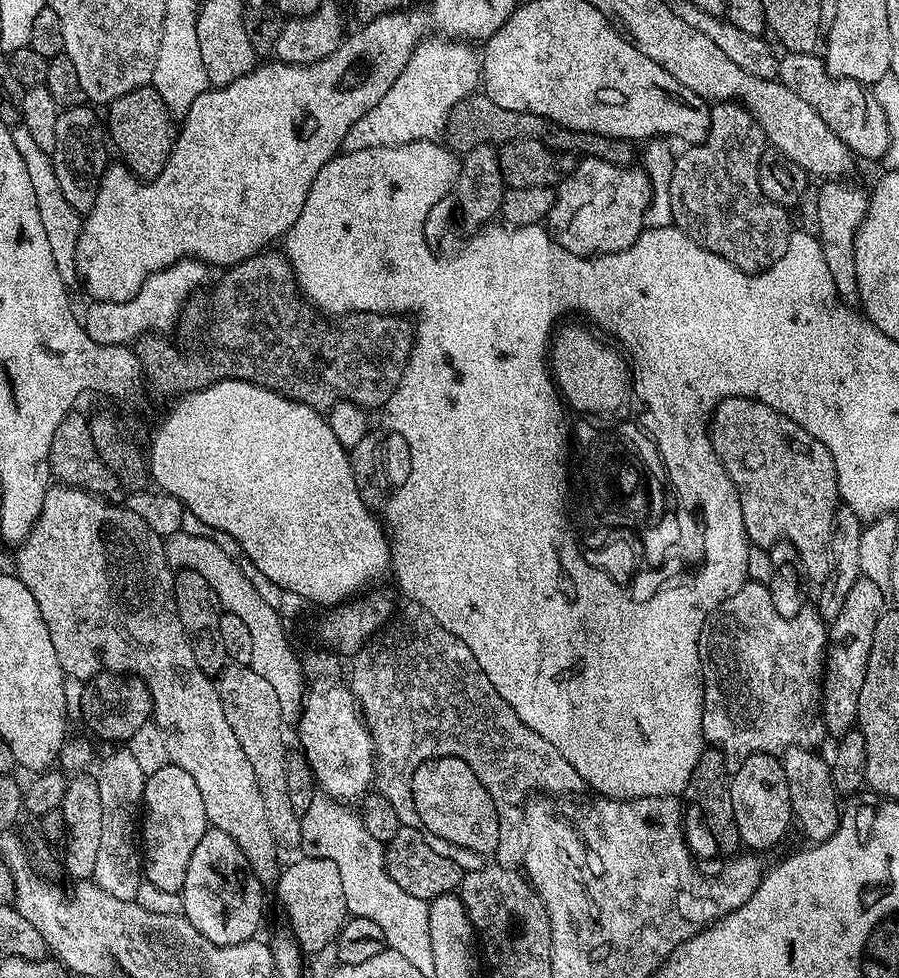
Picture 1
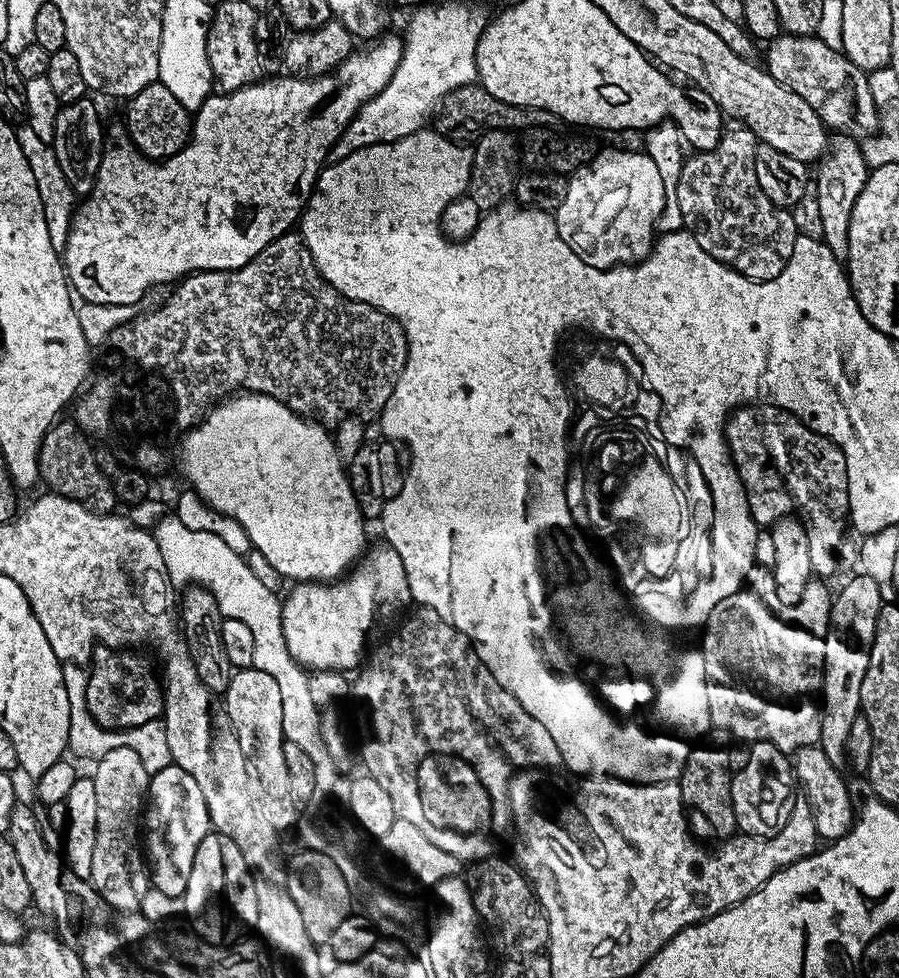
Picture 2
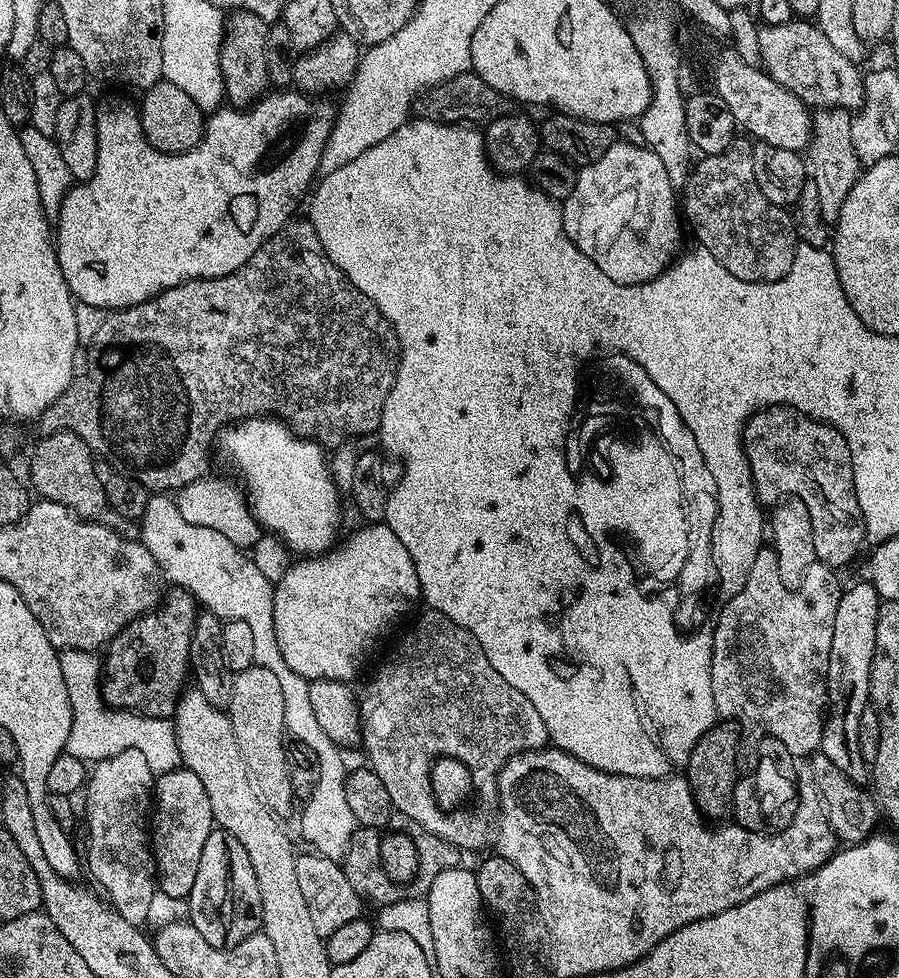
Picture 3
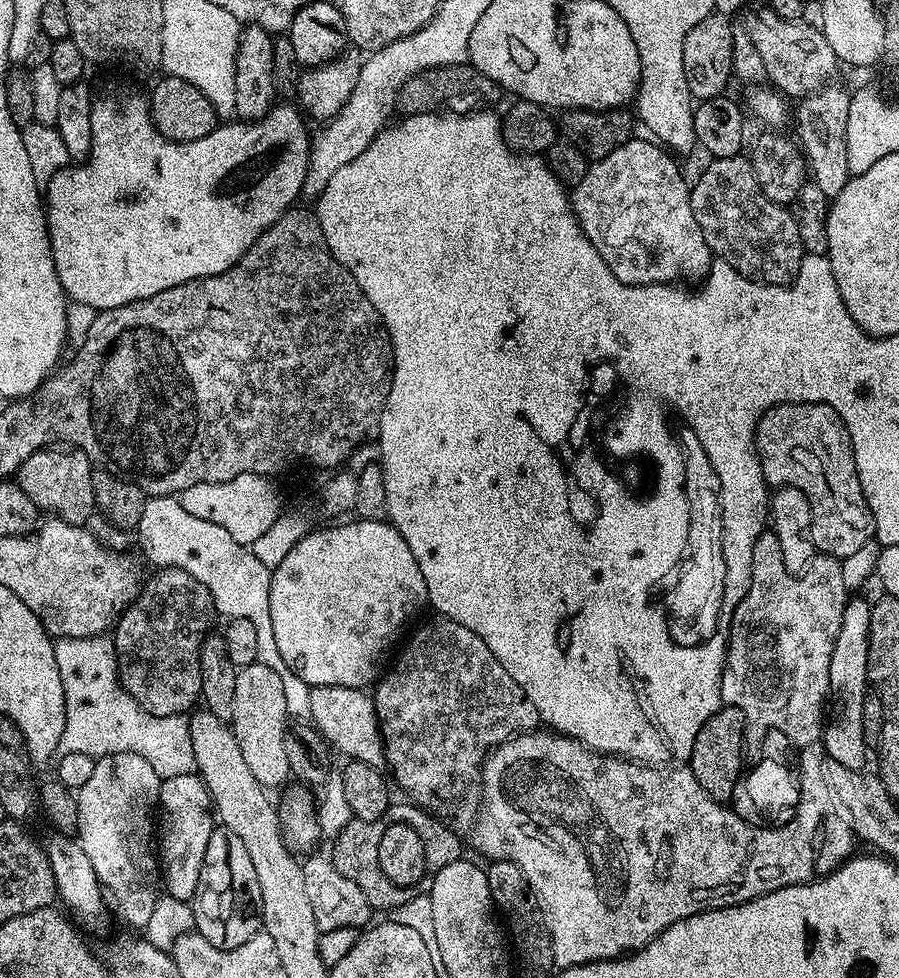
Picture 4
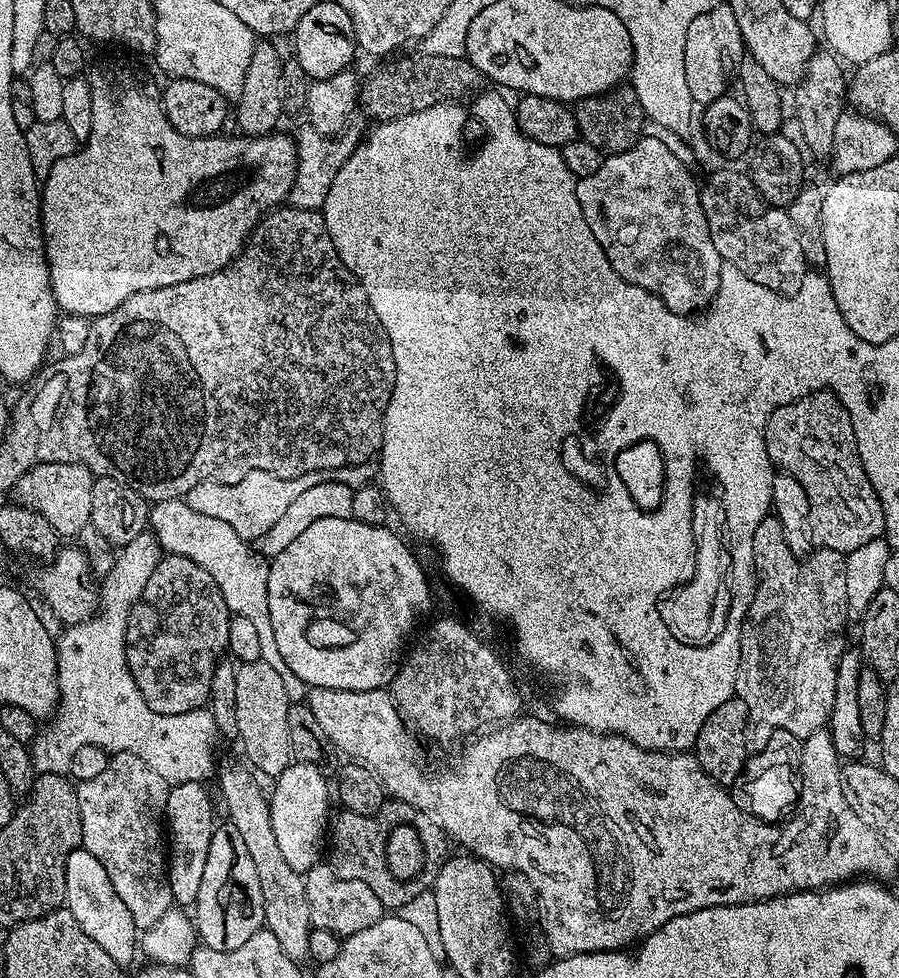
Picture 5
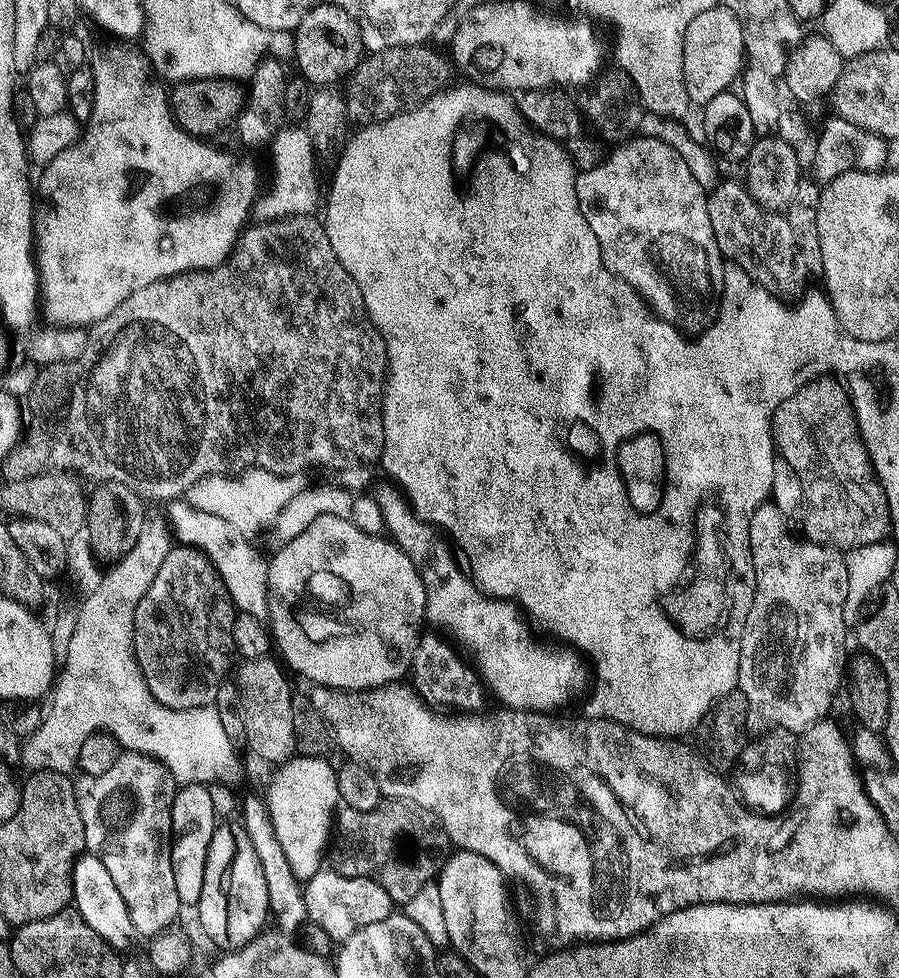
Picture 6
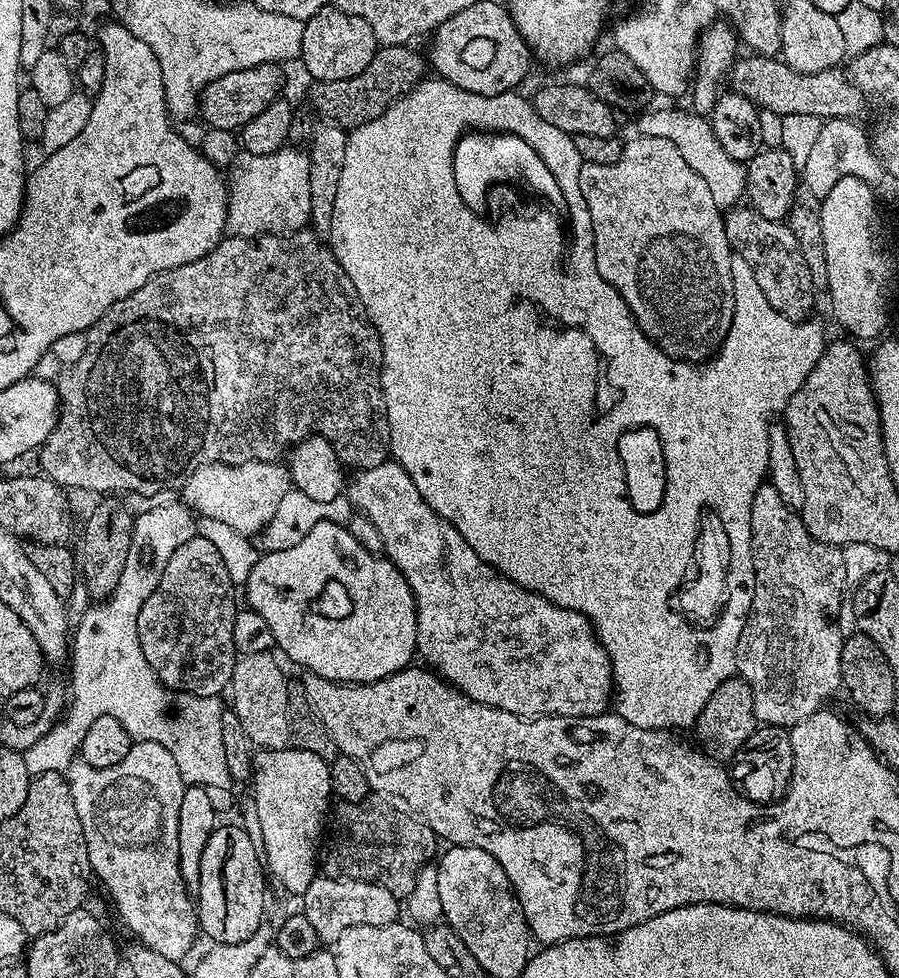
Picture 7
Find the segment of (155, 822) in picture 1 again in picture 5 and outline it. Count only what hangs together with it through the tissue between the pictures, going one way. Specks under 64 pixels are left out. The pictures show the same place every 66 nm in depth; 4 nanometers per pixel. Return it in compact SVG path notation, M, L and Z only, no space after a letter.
M203 783L174 784L169 787L166 802L166 871L173 901L180 906L195 905L202 886L202 870L206 870L206 854L210 854L212 800Z

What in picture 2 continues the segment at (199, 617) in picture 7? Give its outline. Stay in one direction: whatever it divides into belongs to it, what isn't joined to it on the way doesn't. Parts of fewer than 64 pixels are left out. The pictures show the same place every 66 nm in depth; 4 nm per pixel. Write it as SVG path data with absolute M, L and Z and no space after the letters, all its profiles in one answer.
M98 646L92 652L86 706L88 713L105 729L137 728L164 714L164 690L157 669L136 650L117 650Z

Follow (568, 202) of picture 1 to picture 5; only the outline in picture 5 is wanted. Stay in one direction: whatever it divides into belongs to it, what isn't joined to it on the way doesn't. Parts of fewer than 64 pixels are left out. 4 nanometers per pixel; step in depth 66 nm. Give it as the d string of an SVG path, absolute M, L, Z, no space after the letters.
M643 135L638 140L637 144L636 141L629 143L626 150L605 155L597 165L594 174L577 179L574 195L576 195L578 202L582 206L582 214L590 226L590 230L594 230L594 238L598 238L598 246L602 246L610 266L623 280L631 284L637 284L640 288L652 292L670 311L676 312L679 316L692 316L693 314L703 313L708 305L711 304L712 299L718 294L722 261L714 242L710 238L710 226L706 226L706 214L702 210L702 202L700 201L701 185L699 183L696 184L695 178L692 177L691 171L693 169L679 161L670 152L665 143L658 141L656 138Z

